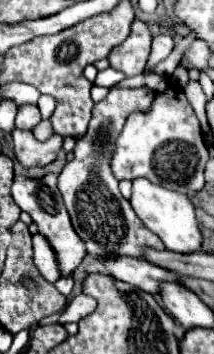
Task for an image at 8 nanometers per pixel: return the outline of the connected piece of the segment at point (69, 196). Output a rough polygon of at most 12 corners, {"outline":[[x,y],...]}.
{"outline":[[110,88],[58,176],[96,260],[146,260],[162,240],[132,212],[108,164],[150,88]]}

